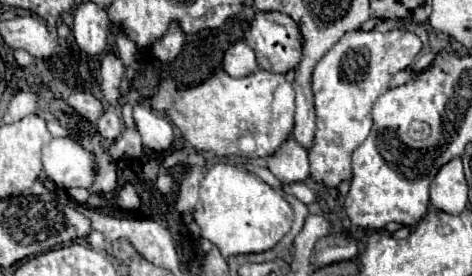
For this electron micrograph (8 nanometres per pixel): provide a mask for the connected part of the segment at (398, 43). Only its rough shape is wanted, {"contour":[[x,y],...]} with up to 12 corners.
{"contour":[[348,32],[312,74],[310,176],[338,188],[422,42]]}

